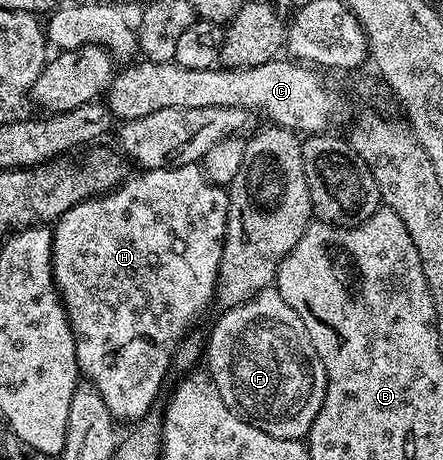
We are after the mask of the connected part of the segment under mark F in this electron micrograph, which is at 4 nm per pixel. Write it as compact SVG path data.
M272 286L263 288L245 304L236 304L219 314L221 316L217 318L208 340L206 336L206 364L208 360L207 371L222 398L245 420L266 430L266 434L274 438L303 441L322 406L328 379L322 358L318 358L314 342L310 342L310 334L306 334L306 326L302 326L302 318L298 318L286 298L282 298L282 294Z

